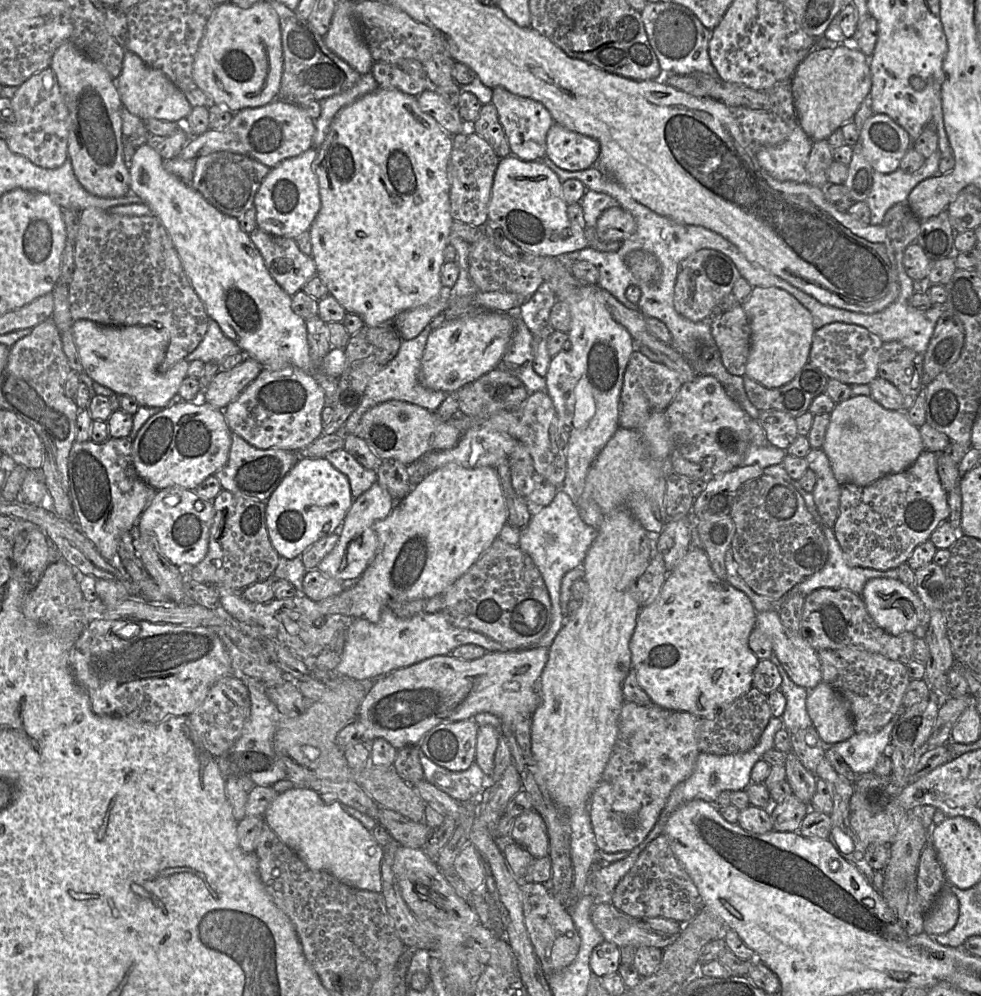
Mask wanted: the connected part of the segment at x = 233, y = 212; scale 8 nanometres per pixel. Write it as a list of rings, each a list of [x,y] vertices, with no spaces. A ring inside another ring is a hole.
[[[228,151],[213,152],[195,159],[190,185],[201,193],[207,202],[225,215],[240,219],[254,206],[254,197],[271,168],[261,162]]]

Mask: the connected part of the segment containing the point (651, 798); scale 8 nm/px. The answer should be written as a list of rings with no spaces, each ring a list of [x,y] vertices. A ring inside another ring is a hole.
[[[624,701],[612,754],[589,804],[598,849],[607,853],[631,852],[648,836],[673,788],[689,778],[694,771],[697,757],[701,753],[698,748],[699,720],[689,712],[666,710],[654,703],[642,706]]]

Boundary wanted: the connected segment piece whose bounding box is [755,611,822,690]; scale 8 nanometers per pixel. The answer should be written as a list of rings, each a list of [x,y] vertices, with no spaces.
[[[779,612],[757,613],[755,628],[771,639],[773,653],[796,685],[811,690],[822,681],[818,652],[801,633],[791,632],[782,625]]]

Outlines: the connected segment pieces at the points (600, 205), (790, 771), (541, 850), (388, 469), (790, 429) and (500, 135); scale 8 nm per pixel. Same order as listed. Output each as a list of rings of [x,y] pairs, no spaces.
[[[587,190],[579,201],[586,227],[584,228],[585,236],[588,240],[590,248],[597,251],[617,251],[622,245],[622,242],[601,241],[596,234],[595,225],[598,217],[603,211],[608,208],[619,206],[618,201],[606,193]]]
[[[793,751],[786,756],[785,769],[786,780],[791,787],[792,793],[802,802],[810,805],[816,791],[818,778],[802,765]]]
[[[536,811],[514,818],[510,840],[525,848],[535,859],[548,856],[549,838],[546,823]]]
[[[386,459],[377,470],[377,482],[395,501],[403,499],[413,488],[407,467],[397,460]]]
[[[778,410],[760,411],[758,422],[772,446],[786,450],[798,436],[795,418]]]
[[[491,102],[482,105],[479,116],[471,128],[491,145],[500,159],[511,154],[496,107]]]

